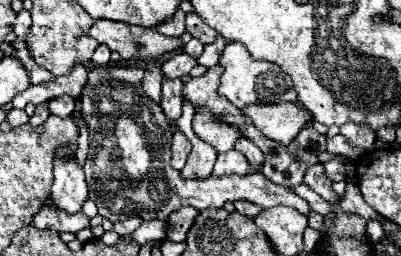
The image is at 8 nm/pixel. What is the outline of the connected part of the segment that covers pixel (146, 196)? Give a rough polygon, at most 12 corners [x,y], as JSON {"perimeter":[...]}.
{"perimeter":[[141,67],[81,93],[89,199],[111,221],[183,205],[311,207],[263,173],[181,179]]}

